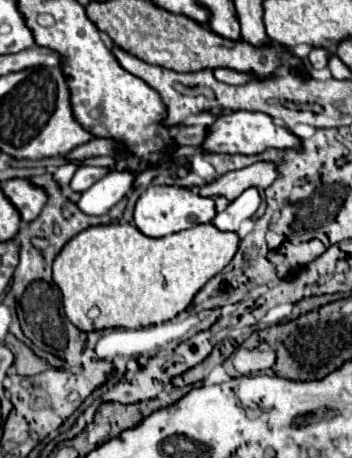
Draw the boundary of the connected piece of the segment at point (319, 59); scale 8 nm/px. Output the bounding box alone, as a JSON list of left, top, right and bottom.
[307,47,329,69]

